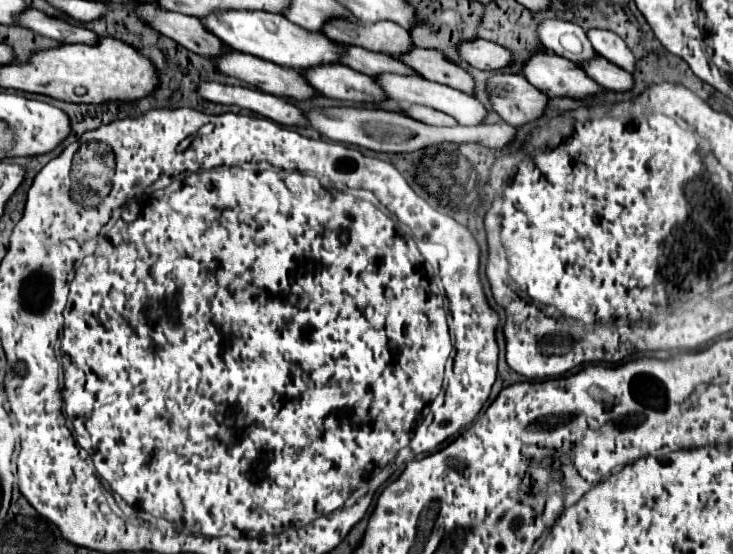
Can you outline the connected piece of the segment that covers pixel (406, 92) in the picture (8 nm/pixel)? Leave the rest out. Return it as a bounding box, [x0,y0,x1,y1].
[378,74,488,126]

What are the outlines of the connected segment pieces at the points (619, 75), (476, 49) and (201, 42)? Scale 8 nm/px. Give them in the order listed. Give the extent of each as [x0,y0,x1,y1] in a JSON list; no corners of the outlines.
[[580,56,634,92],[460,40,514,70],[138,2,230,58]]

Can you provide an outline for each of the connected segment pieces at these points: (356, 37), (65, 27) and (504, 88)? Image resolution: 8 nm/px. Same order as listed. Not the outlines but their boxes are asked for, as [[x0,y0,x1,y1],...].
[[322,20,414,58],[20,10,100,46],[488,74,548,126]]

